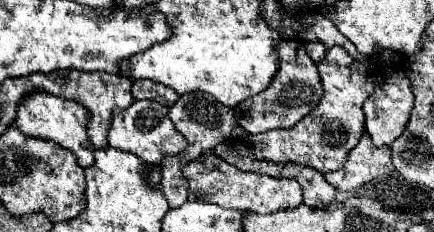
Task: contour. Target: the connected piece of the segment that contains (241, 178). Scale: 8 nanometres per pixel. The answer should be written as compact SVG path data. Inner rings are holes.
M203 151L199 159L189 161L183 167L183 177L189 181L189 201L209 201L227 209L253 211L253 213L275 213L281 209L299 207L301 187L293 179L273 179L269 175L245 173L235 165L229 165L213 151Z

